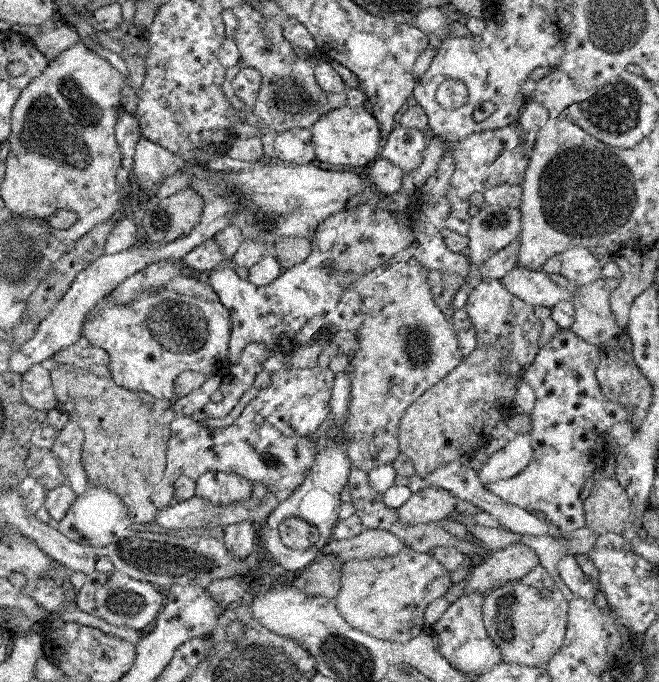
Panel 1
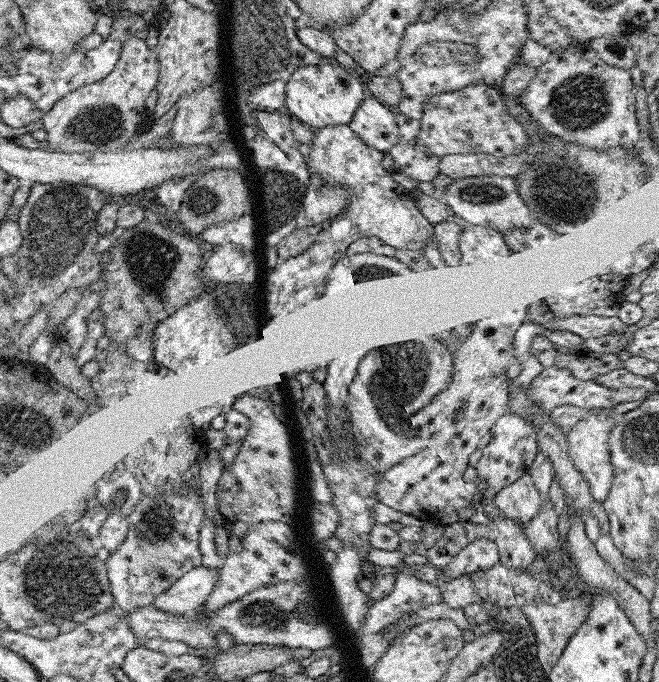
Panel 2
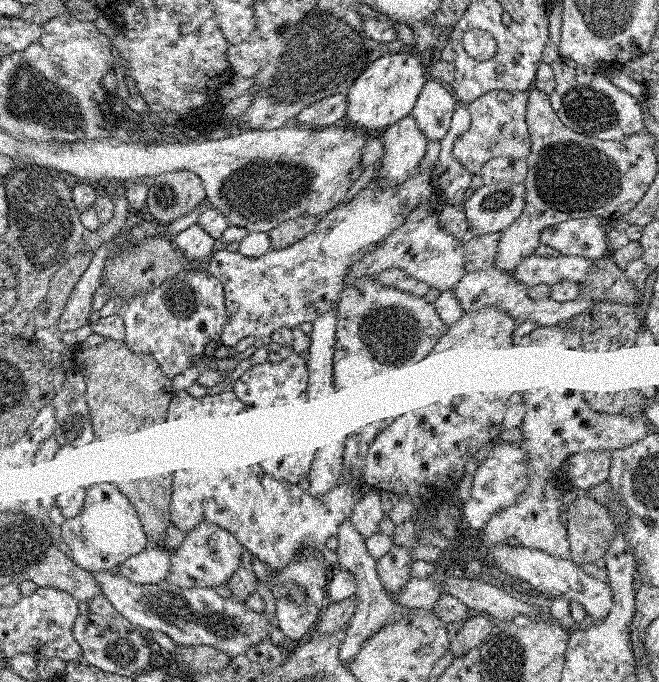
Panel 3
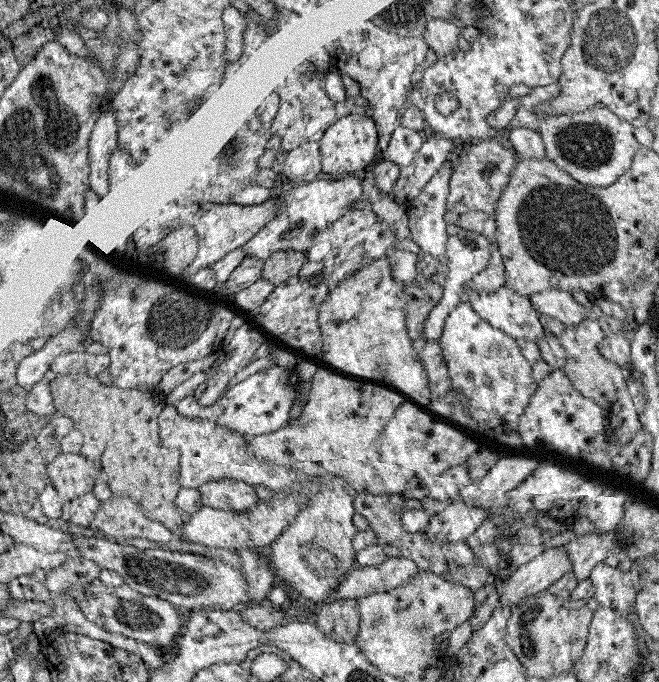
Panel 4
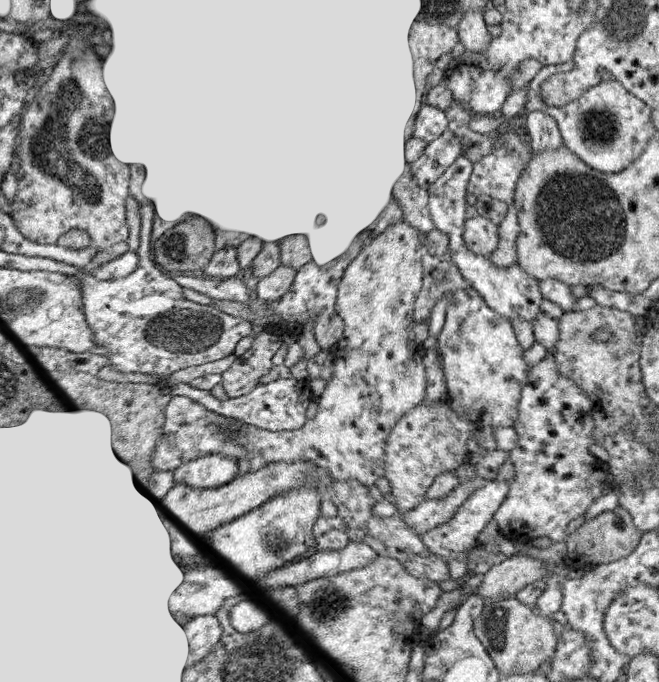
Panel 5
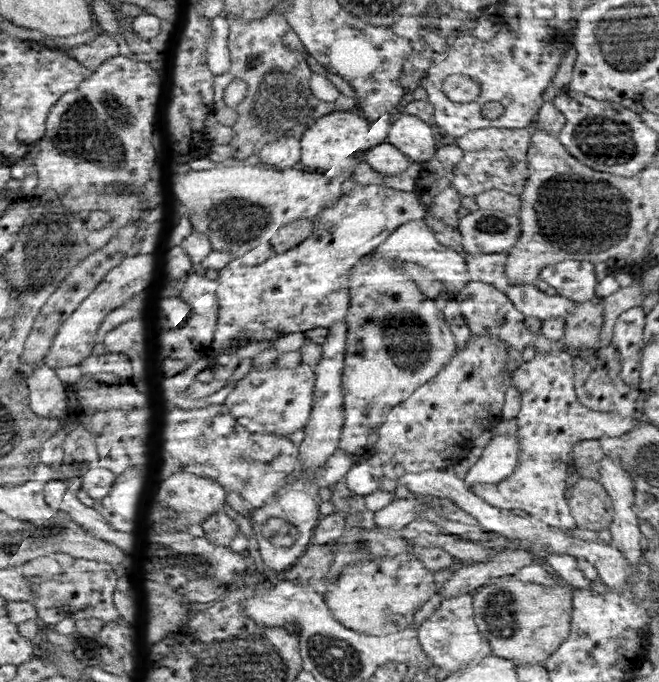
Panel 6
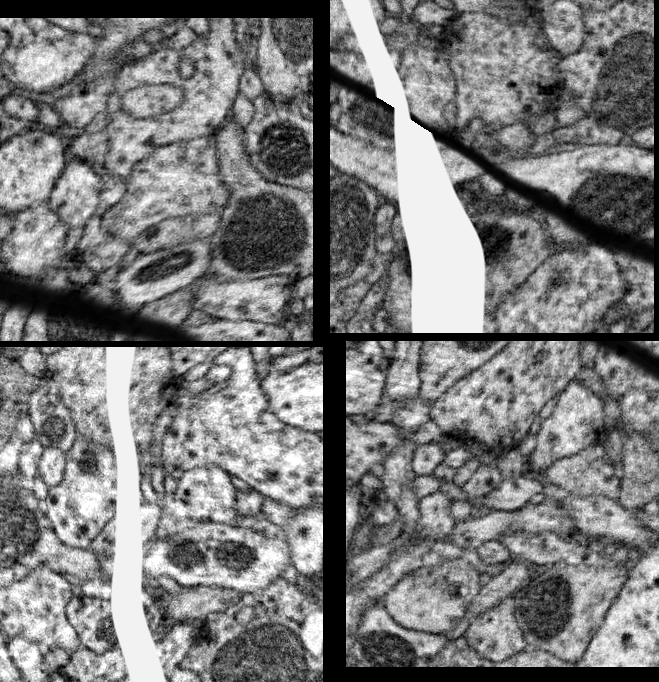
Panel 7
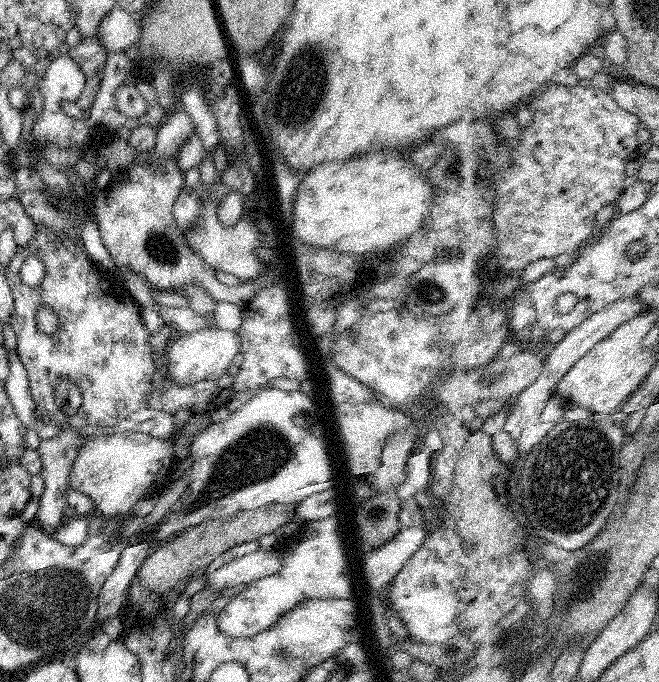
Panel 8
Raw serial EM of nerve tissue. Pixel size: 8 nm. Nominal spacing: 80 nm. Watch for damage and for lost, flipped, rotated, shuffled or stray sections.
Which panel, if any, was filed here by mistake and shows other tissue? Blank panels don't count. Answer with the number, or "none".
8

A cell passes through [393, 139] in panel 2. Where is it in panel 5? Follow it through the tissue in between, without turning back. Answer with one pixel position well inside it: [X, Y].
[430, 123]

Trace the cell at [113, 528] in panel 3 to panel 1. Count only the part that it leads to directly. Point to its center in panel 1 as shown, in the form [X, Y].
[99, 517]

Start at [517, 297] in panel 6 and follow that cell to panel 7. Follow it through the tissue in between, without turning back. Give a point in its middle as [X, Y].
[253, 336]

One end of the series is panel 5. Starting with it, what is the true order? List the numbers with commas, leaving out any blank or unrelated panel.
5, 4, 1, 6, 3, 7, 2

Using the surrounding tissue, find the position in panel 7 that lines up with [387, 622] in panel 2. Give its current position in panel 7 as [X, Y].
[401, 558]

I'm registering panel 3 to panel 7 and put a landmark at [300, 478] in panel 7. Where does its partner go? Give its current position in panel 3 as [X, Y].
[293, 540]

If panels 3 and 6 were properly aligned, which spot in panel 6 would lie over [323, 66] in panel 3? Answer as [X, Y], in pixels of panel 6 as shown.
[281, 113]

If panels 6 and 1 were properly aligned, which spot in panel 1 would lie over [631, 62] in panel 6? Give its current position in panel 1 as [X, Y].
[617, 40]

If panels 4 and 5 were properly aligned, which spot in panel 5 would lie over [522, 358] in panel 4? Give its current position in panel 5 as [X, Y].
[519, 343]

